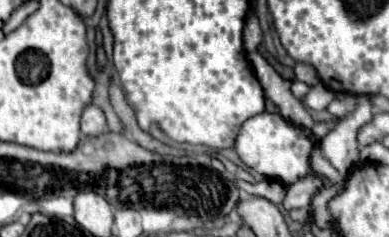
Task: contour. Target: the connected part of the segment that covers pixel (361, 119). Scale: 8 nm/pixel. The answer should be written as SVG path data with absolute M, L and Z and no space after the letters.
M367 95L357 97L357 109L343 117L337 127L321 139L321 149L327 161L347 179L349 171L359 165L359 143L357 143L357 129L367 125L373 119L373 107Z

